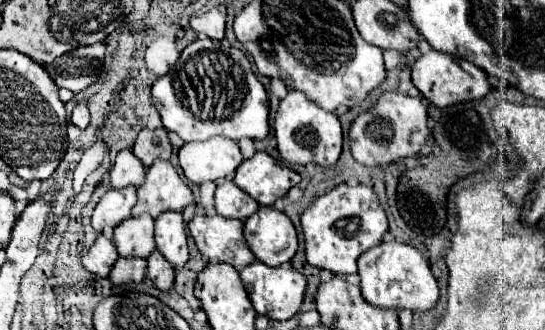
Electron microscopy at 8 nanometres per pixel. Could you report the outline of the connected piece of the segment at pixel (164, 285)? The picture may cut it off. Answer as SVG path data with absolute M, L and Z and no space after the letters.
M155 249L155 251L147 257L147 275L151 277L151 281L155 283L157 289L169 291L169 289L173 287L175 267L173 267L171 263L167 263L167 259Z

